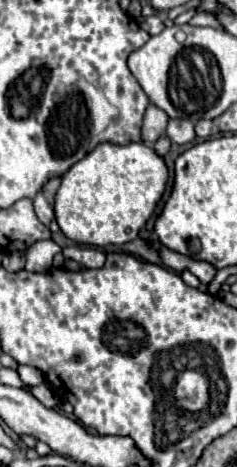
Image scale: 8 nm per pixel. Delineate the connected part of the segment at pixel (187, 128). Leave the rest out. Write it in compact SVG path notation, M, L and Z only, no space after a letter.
M179 118L179 120L169 120L167 124L167 136L171 138L171 142L177 142L177 144L187 144L195 138L195 130L193 130L193 124L185 118Z

